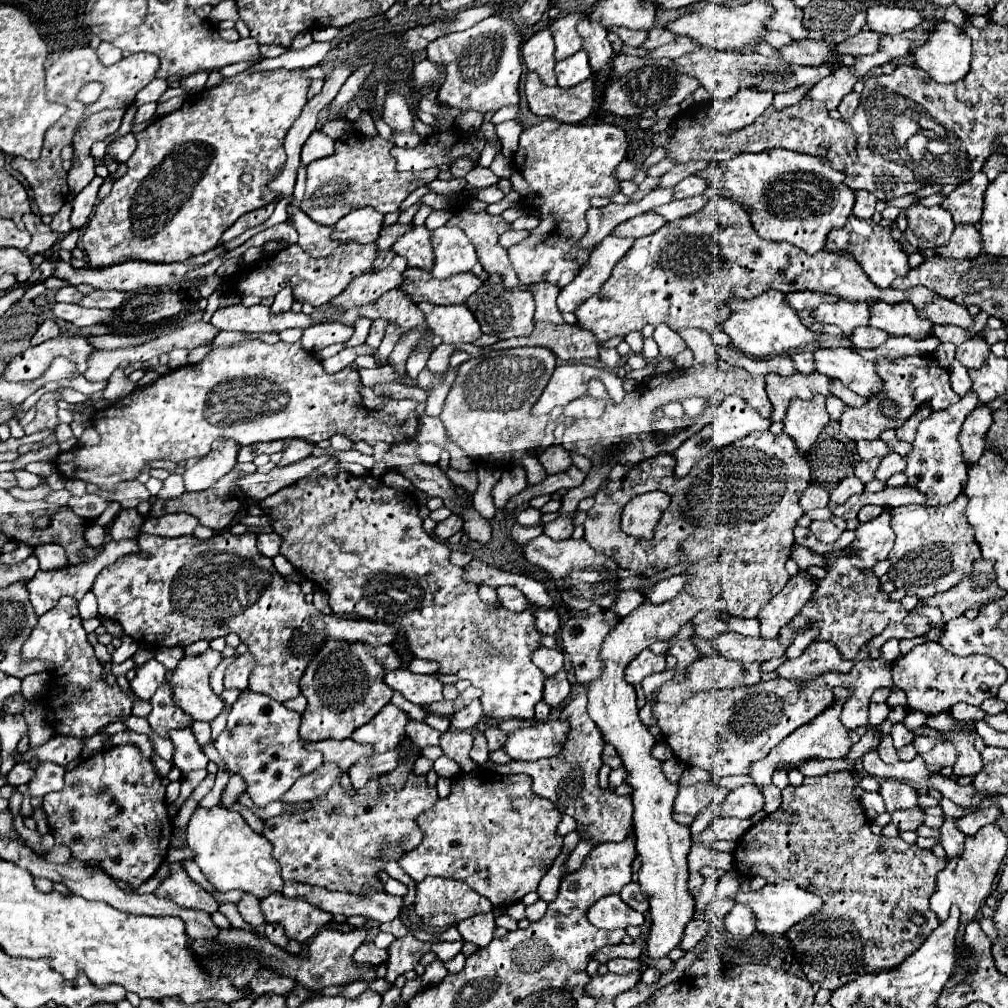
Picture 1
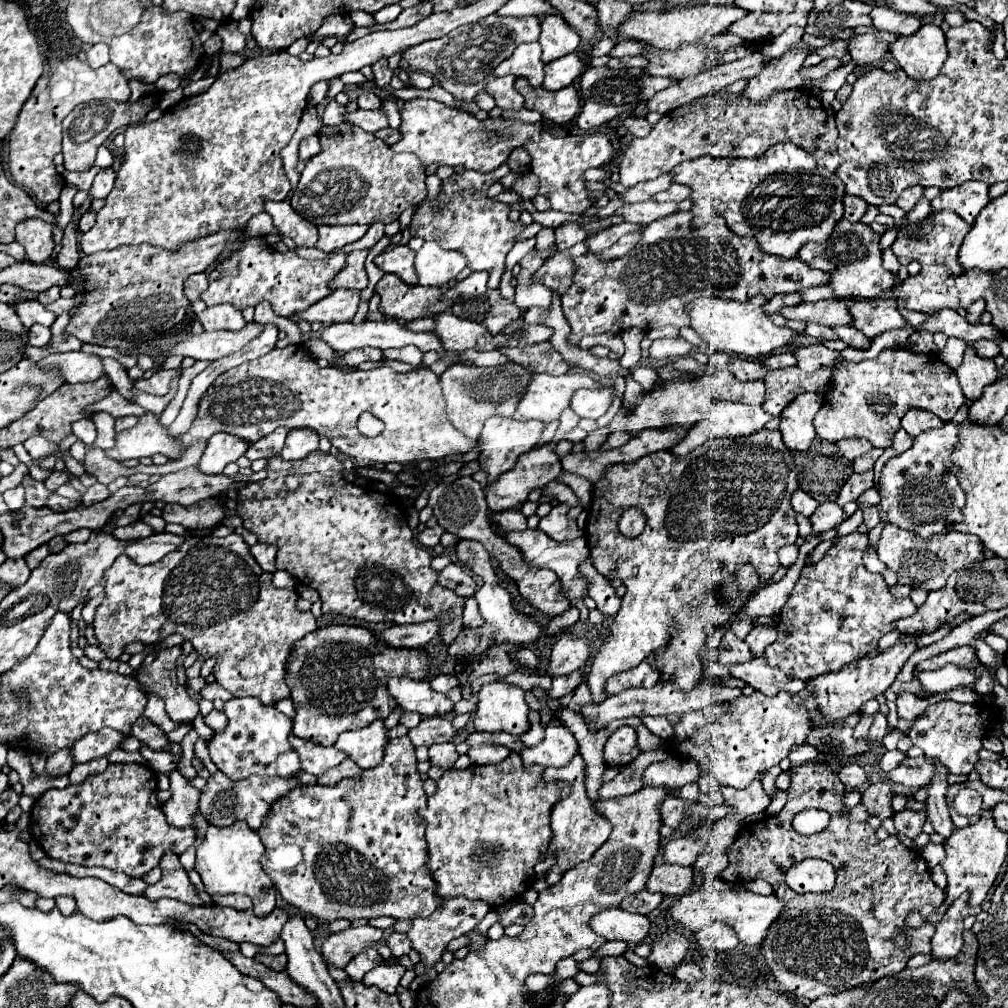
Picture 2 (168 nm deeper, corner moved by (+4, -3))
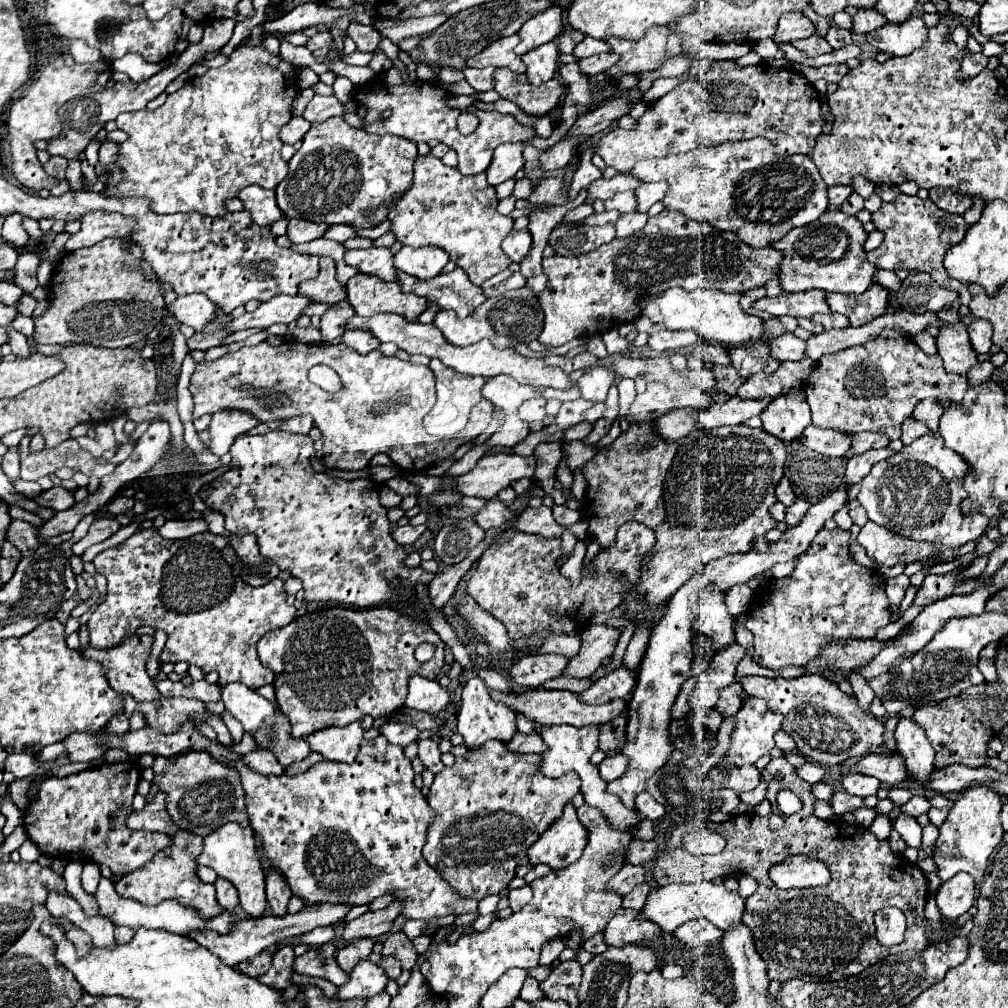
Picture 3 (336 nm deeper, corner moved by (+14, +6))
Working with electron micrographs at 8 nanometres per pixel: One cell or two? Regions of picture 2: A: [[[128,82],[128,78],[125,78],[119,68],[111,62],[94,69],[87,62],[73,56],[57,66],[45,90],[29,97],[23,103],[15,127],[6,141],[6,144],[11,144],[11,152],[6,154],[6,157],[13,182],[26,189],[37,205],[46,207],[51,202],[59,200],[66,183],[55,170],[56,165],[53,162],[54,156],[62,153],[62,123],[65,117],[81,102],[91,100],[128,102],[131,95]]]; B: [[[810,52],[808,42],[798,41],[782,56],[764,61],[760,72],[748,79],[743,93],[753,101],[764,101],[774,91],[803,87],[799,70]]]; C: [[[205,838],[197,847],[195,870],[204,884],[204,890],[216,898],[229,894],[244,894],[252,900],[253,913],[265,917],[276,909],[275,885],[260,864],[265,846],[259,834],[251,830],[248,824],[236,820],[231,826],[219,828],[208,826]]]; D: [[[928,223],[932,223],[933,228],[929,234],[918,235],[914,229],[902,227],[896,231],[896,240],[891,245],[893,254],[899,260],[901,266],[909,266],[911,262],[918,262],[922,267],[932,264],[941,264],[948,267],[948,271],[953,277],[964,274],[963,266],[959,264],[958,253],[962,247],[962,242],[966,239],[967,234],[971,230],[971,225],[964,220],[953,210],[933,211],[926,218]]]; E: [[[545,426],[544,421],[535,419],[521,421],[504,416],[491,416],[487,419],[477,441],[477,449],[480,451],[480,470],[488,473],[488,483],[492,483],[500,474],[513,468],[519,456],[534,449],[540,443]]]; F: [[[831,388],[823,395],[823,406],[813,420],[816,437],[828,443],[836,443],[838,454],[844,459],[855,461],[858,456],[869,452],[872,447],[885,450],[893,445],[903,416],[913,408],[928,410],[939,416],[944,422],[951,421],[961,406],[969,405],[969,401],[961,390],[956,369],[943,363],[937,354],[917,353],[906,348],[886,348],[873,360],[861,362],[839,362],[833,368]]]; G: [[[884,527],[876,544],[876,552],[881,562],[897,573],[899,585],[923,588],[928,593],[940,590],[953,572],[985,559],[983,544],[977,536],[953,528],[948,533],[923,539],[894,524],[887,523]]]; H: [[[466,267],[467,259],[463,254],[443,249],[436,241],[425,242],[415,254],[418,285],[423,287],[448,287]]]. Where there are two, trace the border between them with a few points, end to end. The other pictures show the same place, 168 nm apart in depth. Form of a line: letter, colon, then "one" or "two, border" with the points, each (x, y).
A: one
B: one
C: one
D: one
E: one
F: two, border (835, 442), (844, 437), (860, 437), (866, 439), (872, 446)
G: one
H: one

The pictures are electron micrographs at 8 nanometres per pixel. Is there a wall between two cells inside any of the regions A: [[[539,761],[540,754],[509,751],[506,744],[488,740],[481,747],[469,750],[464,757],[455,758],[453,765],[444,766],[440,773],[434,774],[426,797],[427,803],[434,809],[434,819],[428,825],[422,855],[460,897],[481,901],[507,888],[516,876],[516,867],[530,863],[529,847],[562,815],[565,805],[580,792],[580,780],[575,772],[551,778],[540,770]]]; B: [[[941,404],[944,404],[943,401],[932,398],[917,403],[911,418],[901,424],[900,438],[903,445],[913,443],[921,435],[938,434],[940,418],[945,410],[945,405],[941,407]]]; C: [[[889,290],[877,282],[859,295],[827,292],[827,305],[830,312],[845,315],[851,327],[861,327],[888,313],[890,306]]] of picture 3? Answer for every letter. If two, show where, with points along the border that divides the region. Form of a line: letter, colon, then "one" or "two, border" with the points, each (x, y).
A: one
B: two, border (911, 418), (920, 420), (932, 433)
C: one

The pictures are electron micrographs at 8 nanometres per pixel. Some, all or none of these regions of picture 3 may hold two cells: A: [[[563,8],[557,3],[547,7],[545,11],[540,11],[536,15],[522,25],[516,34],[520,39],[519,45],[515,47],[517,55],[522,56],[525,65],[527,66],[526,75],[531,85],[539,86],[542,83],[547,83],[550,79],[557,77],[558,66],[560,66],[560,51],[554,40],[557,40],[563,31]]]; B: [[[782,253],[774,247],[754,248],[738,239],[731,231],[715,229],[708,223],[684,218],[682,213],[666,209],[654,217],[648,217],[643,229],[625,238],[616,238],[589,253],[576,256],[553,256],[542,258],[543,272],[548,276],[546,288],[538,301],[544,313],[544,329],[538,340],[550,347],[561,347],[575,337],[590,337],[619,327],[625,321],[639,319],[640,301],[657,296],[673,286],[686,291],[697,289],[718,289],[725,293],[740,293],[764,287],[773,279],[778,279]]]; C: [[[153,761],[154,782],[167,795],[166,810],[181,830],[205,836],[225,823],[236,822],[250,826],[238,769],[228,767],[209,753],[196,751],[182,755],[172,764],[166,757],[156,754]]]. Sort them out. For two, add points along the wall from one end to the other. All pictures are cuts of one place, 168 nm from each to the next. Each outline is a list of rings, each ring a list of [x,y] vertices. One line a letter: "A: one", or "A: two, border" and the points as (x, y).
A: two, border (553, 41), (550, 40), (540, 44), (521, 55)
B: one
C: one

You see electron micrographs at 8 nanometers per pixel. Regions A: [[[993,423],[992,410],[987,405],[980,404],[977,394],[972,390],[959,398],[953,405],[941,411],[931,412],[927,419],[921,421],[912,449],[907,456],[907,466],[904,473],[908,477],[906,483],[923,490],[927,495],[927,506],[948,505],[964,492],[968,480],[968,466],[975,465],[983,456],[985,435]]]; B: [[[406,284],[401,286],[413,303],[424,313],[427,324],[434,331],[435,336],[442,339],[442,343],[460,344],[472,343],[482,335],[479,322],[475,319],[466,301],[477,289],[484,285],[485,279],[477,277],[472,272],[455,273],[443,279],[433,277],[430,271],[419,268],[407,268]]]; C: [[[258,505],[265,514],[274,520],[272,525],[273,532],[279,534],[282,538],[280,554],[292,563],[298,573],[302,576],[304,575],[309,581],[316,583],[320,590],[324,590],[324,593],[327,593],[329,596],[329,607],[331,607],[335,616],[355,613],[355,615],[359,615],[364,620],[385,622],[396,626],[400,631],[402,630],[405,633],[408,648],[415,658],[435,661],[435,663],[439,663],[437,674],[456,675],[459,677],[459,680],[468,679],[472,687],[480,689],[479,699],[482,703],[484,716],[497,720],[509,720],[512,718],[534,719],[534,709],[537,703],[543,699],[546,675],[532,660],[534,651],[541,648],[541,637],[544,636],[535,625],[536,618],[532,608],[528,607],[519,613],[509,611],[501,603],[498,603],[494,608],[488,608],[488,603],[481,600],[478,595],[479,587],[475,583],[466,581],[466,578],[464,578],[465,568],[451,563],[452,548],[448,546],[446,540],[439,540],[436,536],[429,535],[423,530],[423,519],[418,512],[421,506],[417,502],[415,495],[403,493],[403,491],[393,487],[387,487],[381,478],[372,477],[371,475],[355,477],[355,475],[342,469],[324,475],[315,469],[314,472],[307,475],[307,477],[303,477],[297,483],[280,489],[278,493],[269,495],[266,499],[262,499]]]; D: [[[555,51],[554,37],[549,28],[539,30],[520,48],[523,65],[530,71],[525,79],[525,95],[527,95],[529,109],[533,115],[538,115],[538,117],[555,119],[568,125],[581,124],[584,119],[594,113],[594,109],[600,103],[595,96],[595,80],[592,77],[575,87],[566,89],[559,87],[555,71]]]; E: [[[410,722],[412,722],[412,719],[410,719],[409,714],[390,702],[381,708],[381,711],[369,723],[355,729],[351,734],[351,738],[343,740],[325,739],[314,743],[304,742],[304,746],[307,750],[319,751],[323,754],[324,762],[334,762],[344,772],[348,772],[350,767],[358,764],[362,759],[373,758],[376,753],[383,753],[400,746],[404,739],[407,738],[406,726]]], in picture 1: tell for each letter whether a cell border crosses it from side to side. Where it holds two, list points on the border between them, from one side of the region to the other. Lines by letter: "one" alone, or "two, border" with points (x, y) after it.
A: two, border (979, 403), (965, 418), (957, 434), (960, 455), (967, 466)
B: two, border (417, 304), (421, 301), (433, 304), (465, 304)
C: one
D: two, border (530, 72), (533, 71), (545, 84), (557, 86)
E: two, border (349, 738), (370, 744), (376, 752)

